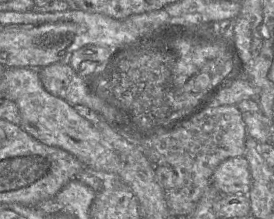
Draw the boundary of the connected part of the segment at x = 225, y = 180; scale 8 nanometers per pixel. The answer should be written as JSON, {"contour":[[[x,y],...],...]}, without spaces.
{"contour":[[[238,156],[221,162],[212,174],[211,185],[222,195],[247,195],[251,187],[251,173],[246,158]]]}

